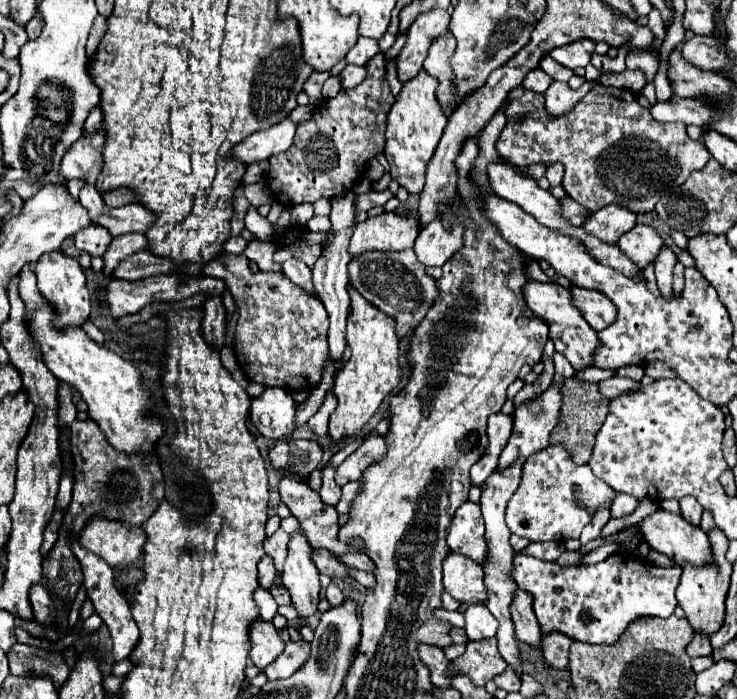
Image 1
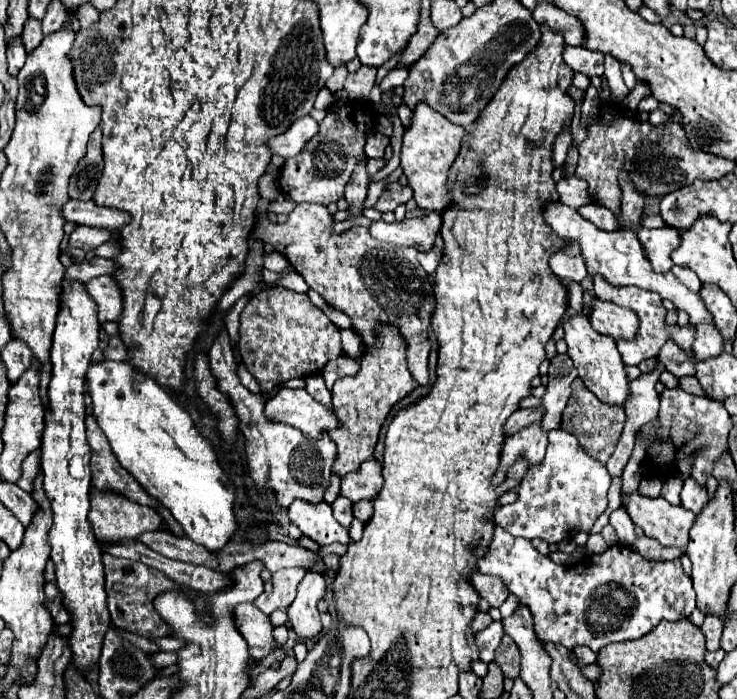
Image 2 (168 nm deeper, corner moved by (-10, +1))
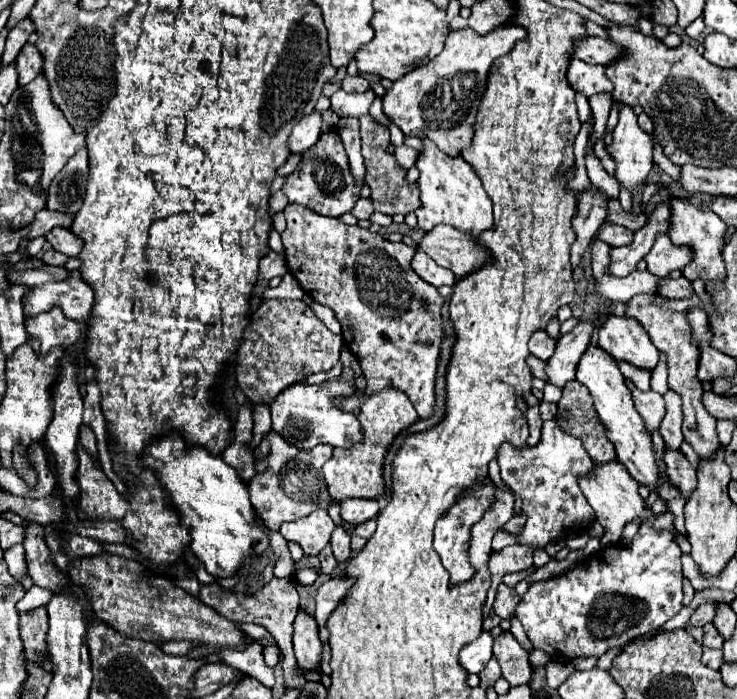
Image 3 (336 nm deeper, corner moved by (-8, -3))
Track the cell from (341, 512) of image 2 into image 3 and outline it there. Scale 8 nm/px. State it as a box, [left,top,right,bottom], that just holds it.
[330,527,350,565]

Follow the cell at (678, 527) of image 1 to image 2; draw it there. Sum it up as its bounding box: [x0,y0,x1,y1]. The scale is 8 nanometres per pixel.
[624,493,696,549]

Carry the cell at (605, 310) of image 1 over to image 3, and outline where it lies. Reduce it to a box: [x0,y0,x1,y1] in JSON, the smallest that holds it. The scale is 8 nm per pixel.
[598,315,660,371]

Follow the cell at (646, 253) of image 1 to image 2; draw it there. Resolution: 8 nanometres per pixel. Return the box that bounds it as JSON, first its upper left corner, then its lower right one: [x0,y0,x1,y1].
[638,227,680,271]

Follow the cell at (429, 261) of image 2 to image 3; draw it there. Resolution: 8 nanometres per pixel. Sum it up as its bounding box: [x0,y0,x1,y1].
[412,251,454,287]

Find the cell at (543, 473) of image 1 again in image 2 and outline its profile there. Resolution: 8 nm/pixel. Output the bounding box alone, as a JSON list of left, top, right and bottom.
[494,431,610,543]

